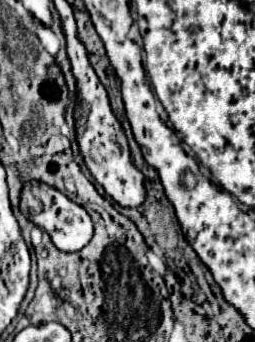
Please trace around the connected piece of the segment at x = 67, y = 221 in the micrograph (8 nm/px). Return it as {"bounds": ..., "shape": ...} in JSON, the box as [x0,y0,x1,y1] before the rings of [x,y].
{"bounds":[19,183,93,253],"shape":[[[23,183],[19,209],[31,223],[35,223],[37,227],[41,227],[43,231],[49,233],[53,245],[59,251],[65,251],[65,253],[81,251],[93,237],[93,223],[91,223],[91,217],[87,215],[87,211],[81,205],[73,203],[59,189],[47,187],[47,183]]]}

